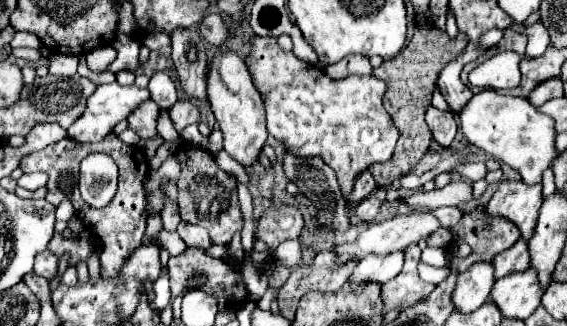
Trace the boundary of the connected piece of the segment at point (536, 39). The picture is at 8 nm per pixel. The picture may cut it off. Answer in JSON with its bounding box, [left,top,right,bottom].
[514,22,550,58]

